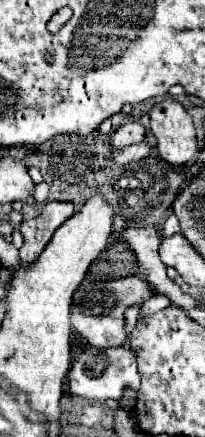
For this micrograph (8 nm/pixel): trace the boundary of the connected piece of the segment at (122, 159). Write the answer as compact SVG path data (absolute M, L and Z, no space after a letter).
M138 143L138 145L130 145L126 149L118 149L112 153L112 161L118 165L128 165L128 163L136 163L144 157L150 155L150 145L146 143Z

